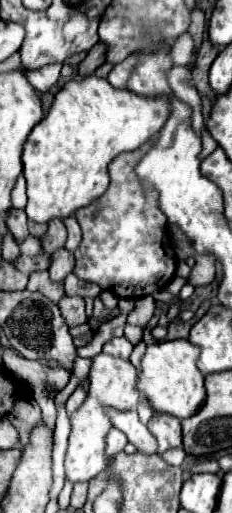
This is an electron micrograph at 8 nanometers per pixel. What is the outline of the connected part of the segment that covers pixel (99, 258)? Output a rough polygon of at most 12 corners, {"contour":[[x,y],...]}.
{"contour":[[109,164],[107,192],[75,212],[73,272],[117,298],[167,288],[167,218],[135,164]]}

